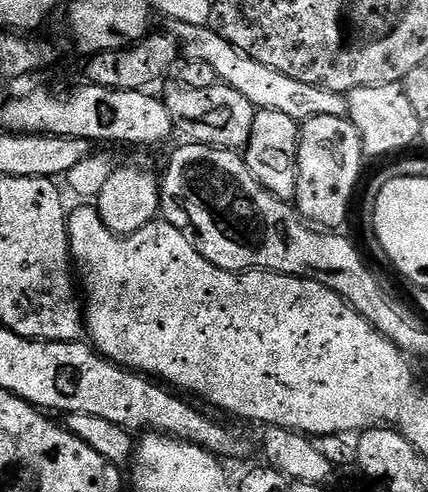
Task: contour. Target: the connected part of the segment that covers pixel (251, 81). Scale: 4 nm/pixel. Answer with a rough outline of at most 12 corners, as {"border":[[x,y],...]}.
{"border":[[167,20],[185,60],[262,111],[345,117],[347,94],[294,81],[215,26]]}

